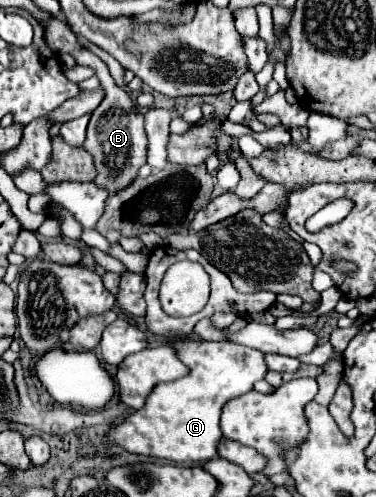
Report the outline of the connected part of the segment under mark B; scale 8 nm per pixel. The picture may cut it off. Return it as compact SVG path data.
M50 18L46 22L46 40L50 40L50 46L58 54L72 54L80 66L88 66L88 68L96 70L96 76L100 78L102 88L104 88L104 100L100 102L100 106L94 110L94 114L90 118L84 150L90 152L92 158L94 158L94 166L98 170L98 174L94 178L96 186L106 188L112 194L128 188L132 184L132 180L138 176L140 166L146 164L148 138L146 138L146 132L144 132L144 114L138 112L130 94L114 82L106 64L96 54L92 54L90 50L82 50L76 44L78 40L76 40L76 36L74 36L74 32L66 23L66 20Z

